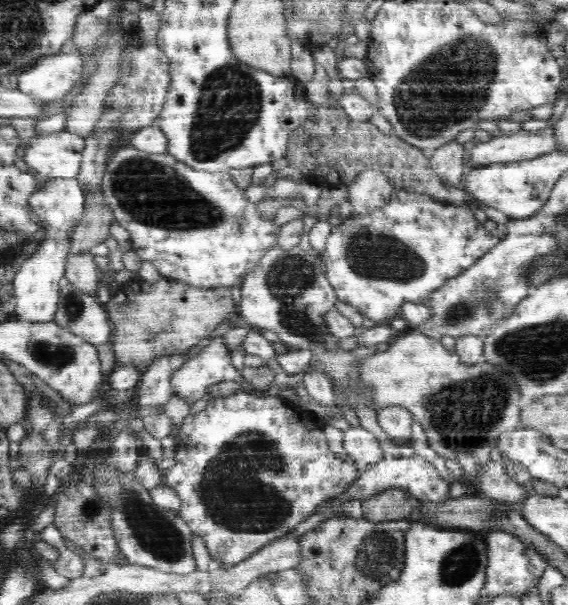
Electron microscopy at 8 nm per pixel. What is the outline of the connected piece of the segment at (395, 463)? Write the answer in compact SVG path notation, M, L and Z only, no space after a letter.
M415 454L408 458L384 458L381 462L374 465L364 466L364 471L350 484L350 487L343 495L337 498L326 500L316 508L316 512L321 512L323 508L337 508L345 506L351 500L367 500L369 496L379 494L384 490L401 490L409 493L411 497L421 500L423 503L440 503L451 498L449 487L451 484L445 482L444 478L439 476L438 470L425 459Z

